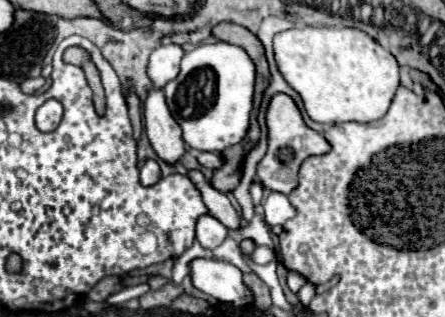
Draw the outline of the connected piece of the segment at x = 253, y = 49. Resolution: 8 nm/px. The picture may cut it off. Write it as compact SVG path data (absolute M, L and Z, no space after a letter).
M217 23L213 27L213 37L217 41L239 45L247 51L247 55L253 59L253 63L257 67L257 85L259 85L257 93L263 93L265 87L269 85L269 67L267 67L267 59L265 59L261 41L249 29L235 25L235 23Z

